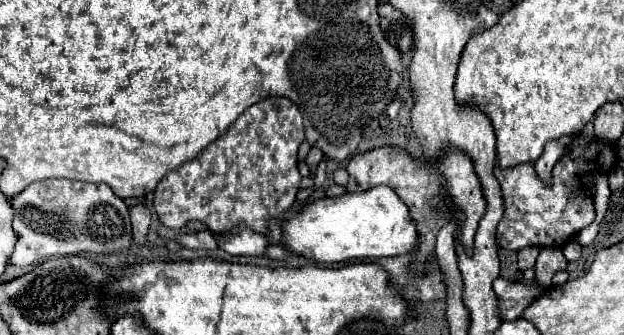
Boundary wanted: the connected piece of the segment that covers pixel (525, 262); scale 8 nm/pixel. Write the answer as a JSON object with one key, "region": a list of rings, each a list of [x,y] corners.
{"region":[[[527,247],[527,249],[521,249],[519,251],[519,269],[523,271],[523,269],[531,269],[533,265],[535,265],[535,261],[537,261],[537,255],[539,255],[539,251],[541,251],[541,247]]]}

